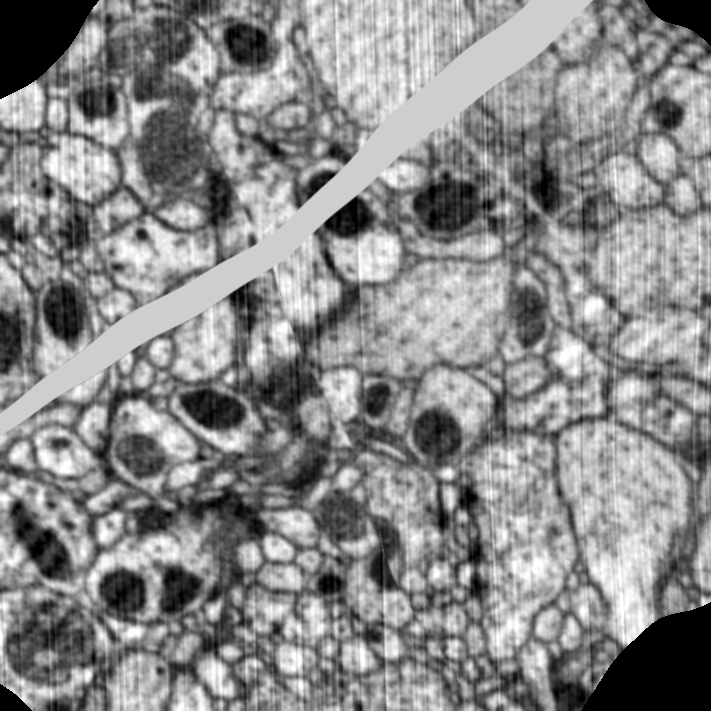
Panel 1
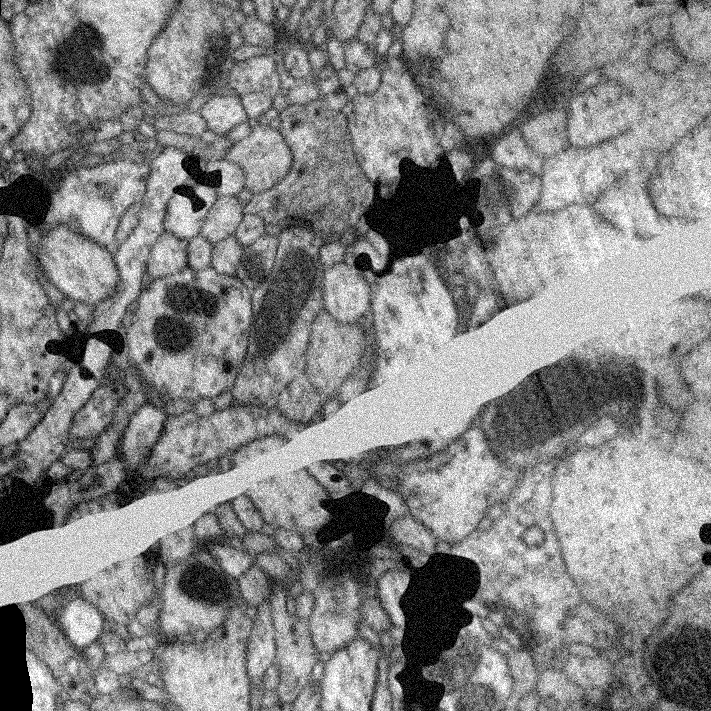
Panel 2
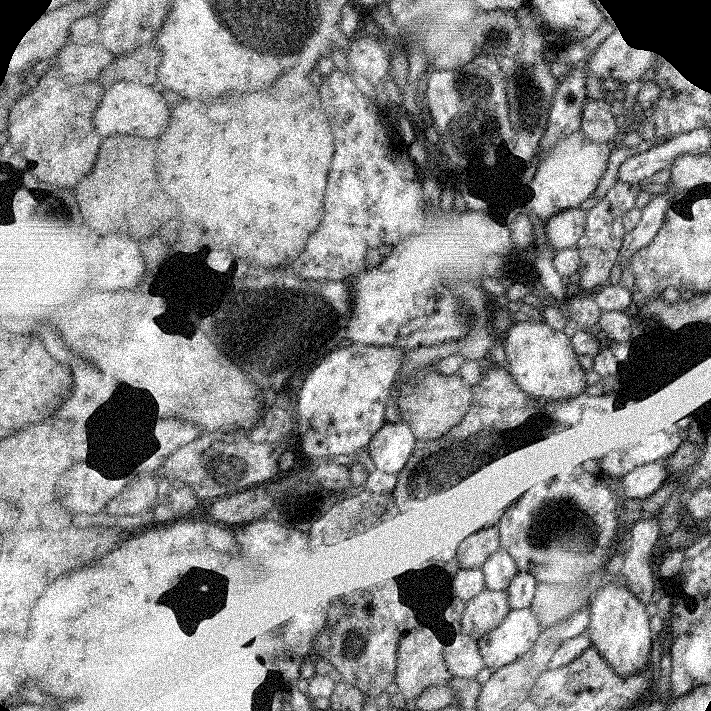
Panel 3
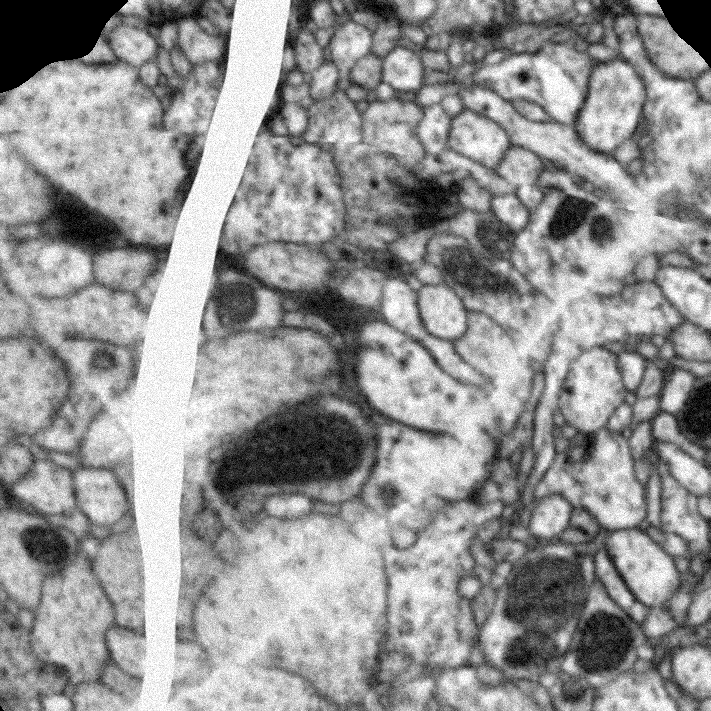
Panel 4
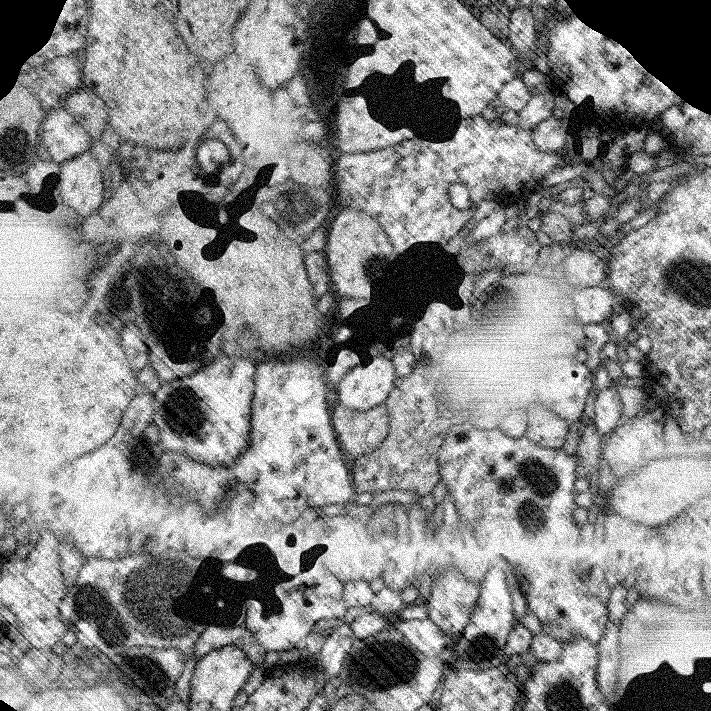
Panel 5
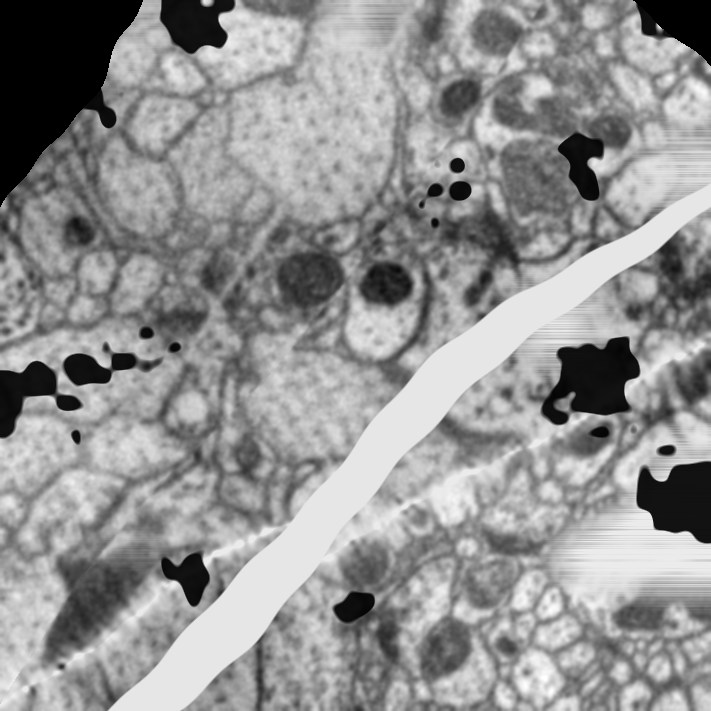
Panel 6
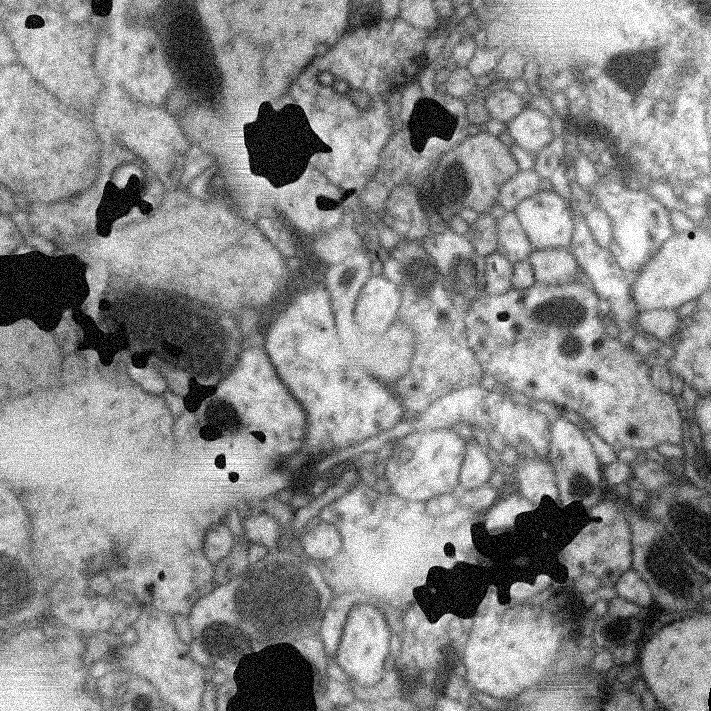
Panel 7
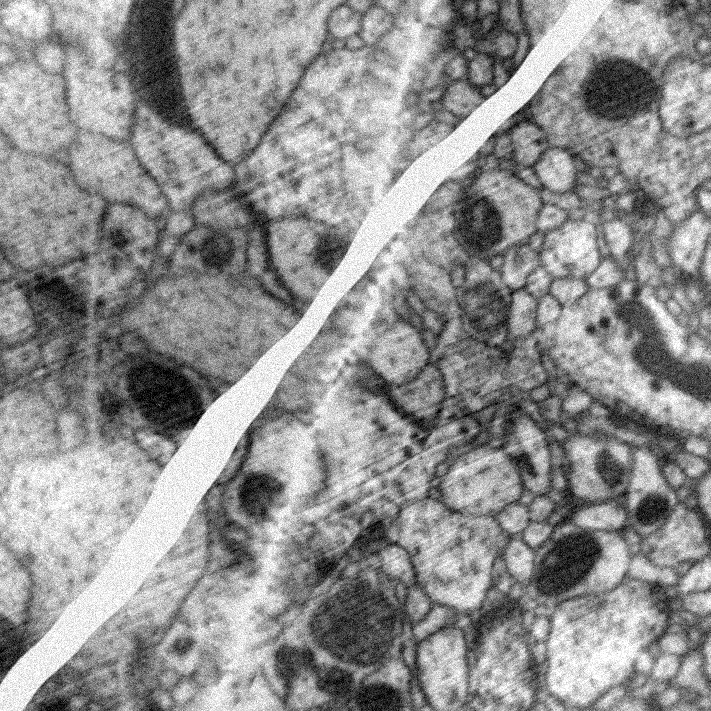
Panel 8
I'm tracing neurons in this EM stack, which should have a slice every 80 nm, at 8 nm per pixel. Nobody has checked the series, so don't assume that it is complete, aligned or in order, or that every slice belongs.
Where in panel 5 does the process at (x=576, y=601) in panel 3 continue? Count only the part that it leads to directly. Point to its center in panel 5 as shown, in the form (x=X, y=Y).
(x=547, y=430)

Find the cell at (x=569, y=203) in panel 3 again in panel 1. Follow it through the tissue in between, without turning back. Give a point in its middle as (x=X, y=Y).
(x=88, y=173)

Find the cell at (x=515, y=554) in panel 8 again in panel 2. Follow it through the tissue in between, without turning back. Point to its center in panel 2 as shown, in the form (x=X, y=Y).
(x=260, y=644)

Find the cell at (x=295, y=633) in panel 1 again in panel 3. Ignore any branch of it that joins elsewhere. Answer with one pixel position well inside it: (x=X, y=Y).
(x=514, y=639)

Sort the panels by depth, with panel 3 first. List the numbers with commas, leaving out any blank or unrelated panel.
3, 2, 4, 7, 5, 8, 6, 1

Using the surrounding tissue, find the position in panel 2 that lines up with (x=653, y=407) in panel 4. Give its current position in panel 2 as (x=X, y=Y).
(x=252, y=551)

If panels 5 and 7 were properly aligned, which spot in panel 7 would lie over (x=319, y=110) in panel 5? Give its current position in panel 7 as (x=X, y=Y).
(x=201, y=91)

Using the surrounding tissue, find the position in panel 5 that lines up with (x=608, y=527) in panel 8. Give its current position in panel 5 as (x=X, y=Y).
(x=431, y=653)

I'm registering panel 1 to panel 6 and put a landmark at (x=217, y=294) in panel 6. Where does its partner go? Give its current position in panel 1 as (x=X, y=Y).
(x=543, y=207)

